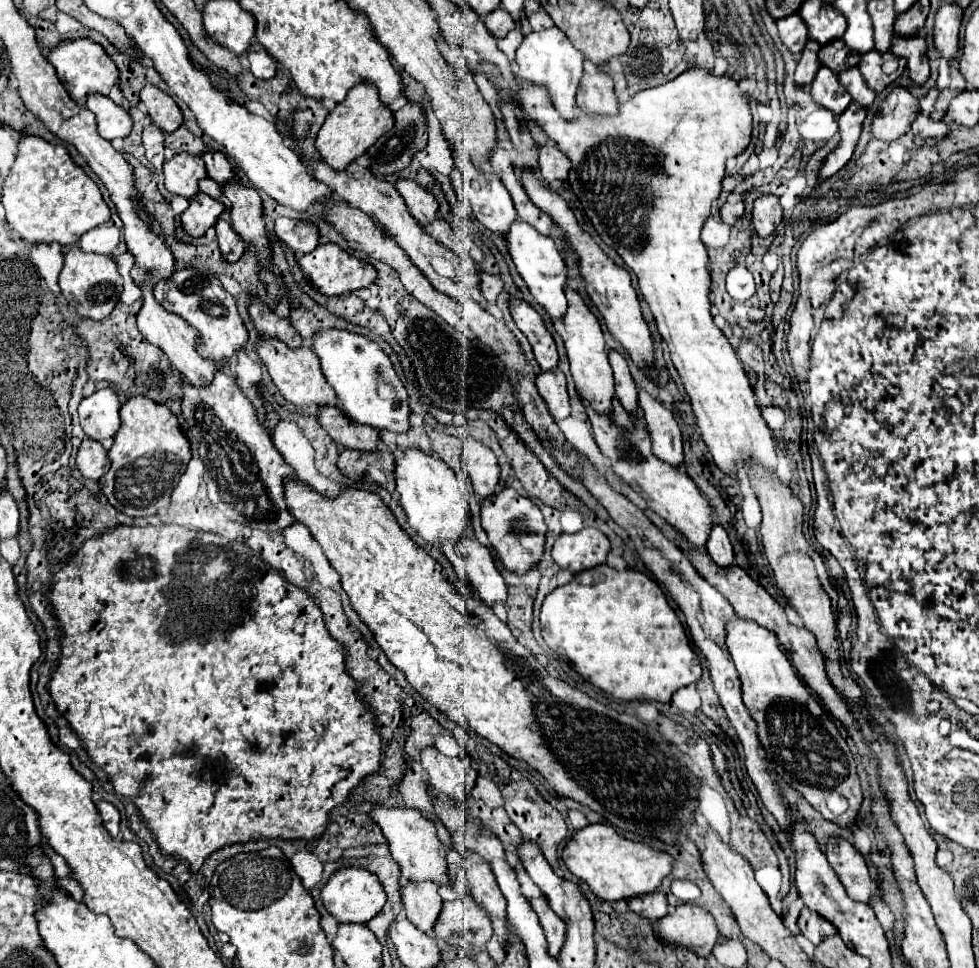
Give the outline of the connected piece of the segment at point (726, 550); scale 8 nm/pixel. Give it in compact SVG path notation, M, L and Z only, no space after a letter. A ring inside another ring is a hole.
M714 526L710 540L706 544L708 554L712 556L712 560L720 566L720 568L728 568L734 564L734 550L732 544L728 540L728 534L724 532L722 526Z

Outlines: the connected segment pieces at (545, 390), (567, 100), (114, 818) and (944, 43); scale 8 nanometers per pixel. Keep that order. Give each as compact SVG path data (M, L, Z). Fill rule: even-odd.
M552 368L546 372L540 372L536 376L536 388L540 396L544 398L548 412L554 420L562 420L570 416L570 402L566 392L566 378L560 368Z
M550 28L550 30L542 30L542 32L532 32L524 38L524 42L520 44L520 48L516 50L516 64L518 64L518 72L516 78L522 82L532 82L532 84L540 84L546 86L552 106L558 110L558 114L572 122L576 118L576 90L582 78L582 54L578 54L578 50L574 50L574 46L570 46L570 40L566 38L566 34L562 34L560 28Z
M98 802L98 810L102 814L102 820L104 820L104 828L110 832L112 838L116 838L118 834L118 822L120 822L120 812L116 810L116 806L112 806L110 802Z
M944 2L936 14L936 28L934 28L934 42L938 52L952 60L958 52L958 32L962 24L962 8L958 4Z

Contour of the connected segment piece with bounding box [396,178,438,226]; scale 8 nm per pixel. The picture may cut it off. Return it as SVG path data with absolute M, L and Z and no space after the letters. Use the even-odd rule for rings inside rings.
M406 178L396 180L396 190L402 194L408 212L422 226L426 226L426 222L432 222L432 218L436 218L436 210L438 210L436 198L430 192L426 192L422 186L418 186L414 180L406 180Z

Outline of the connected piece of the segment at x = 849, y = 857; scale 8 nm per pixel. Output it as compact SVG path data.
M830 840L826 844L826 858L844 884L848 896L856 902L872 906L878 884L876 880L872 880L864 856L846 840Z

